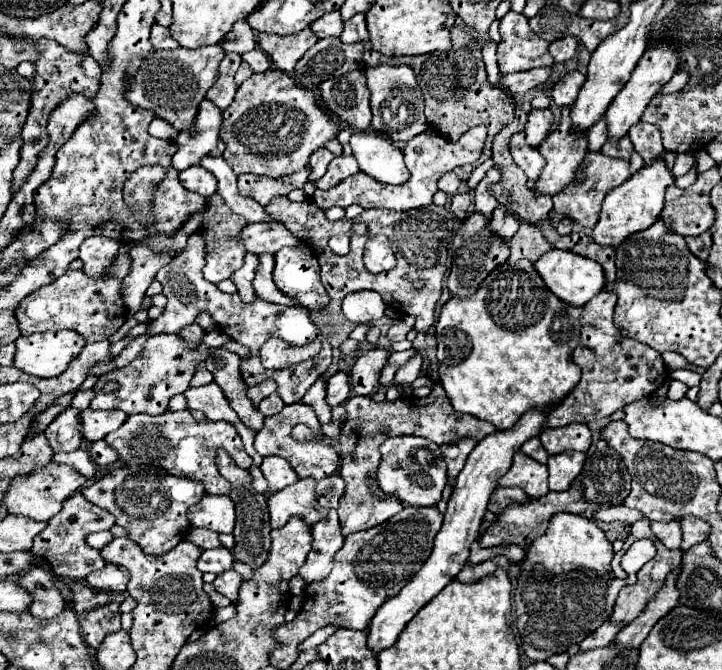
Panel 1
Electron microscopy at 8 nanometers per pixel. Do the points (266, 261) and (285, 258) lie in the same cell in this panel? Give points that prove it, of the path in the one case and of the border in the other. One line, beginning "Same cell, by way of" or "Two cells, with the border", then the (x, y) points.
Two cells, with the border (274, 254), (273, 280), (276, 287), (282, 293), (296, 299), (303, 306)

